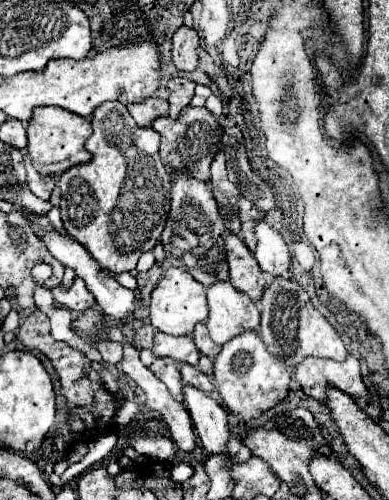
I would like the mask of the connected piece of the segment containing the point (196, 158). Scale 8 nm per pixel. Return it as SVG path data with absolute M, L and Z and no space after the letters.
M185 107L183 113L177 119L159 117L151 125L161 135L161 159L169 171L189 171L191 177L199 181L209 181L211 173L209 167L215 159L215 155L223 149L221 143L221 125L217 117L205 109L205 107Z

